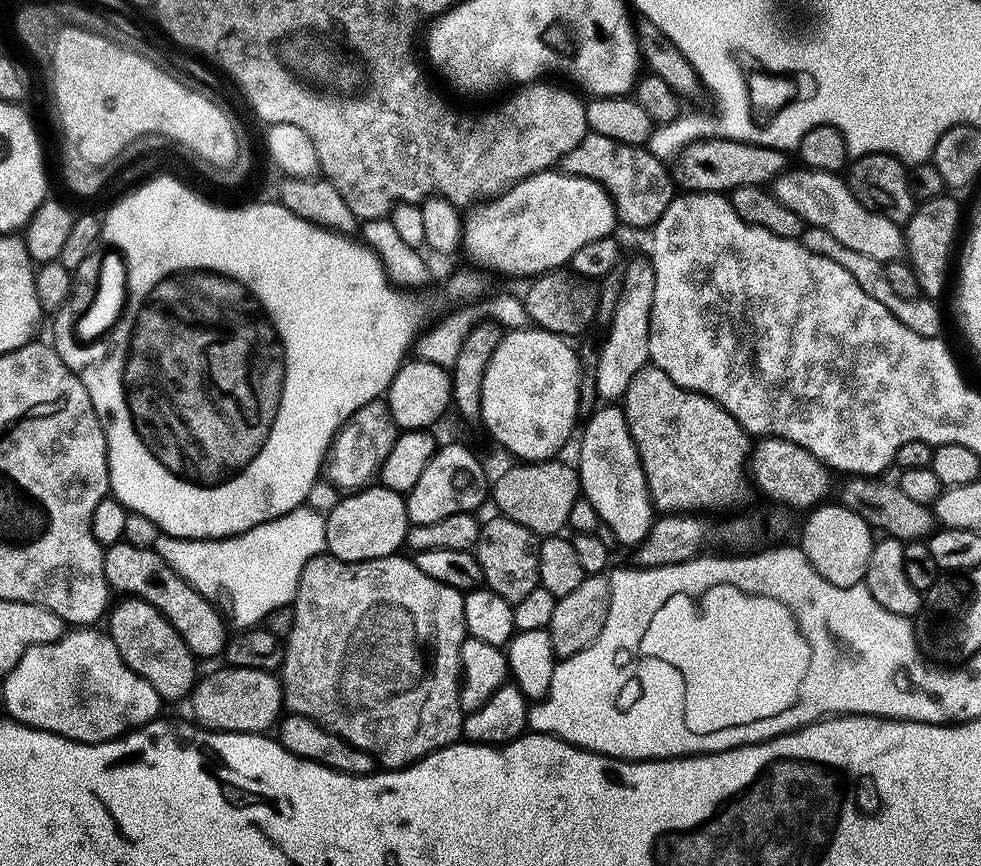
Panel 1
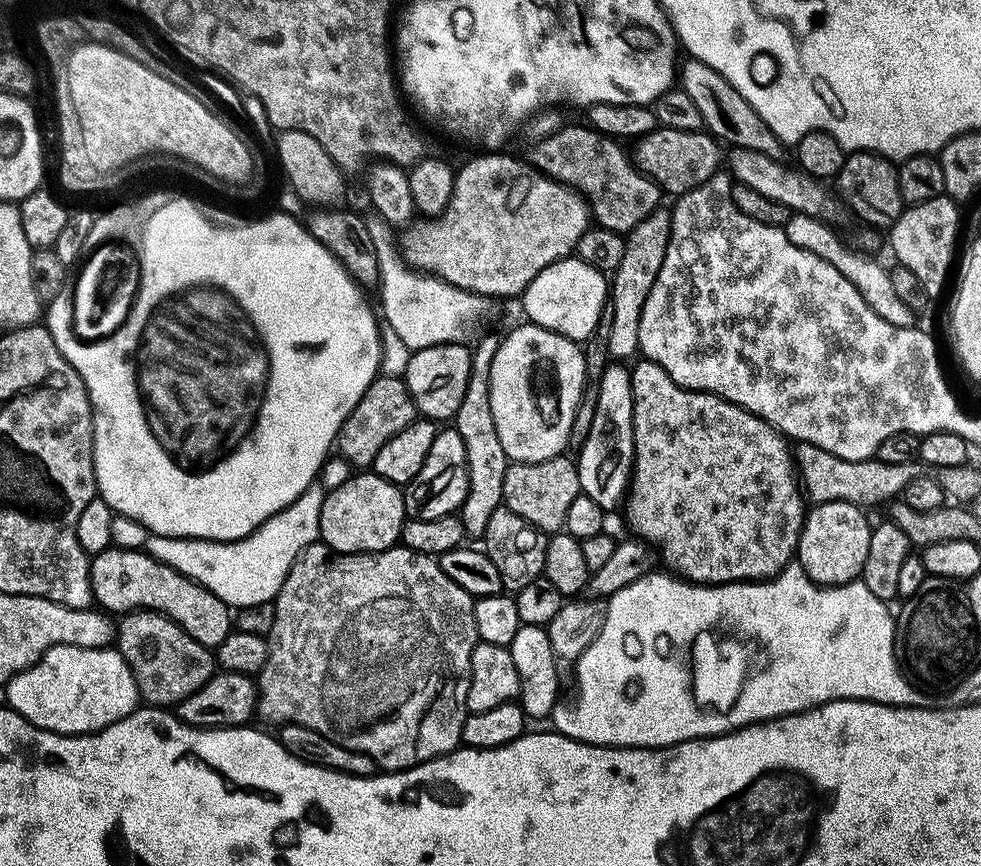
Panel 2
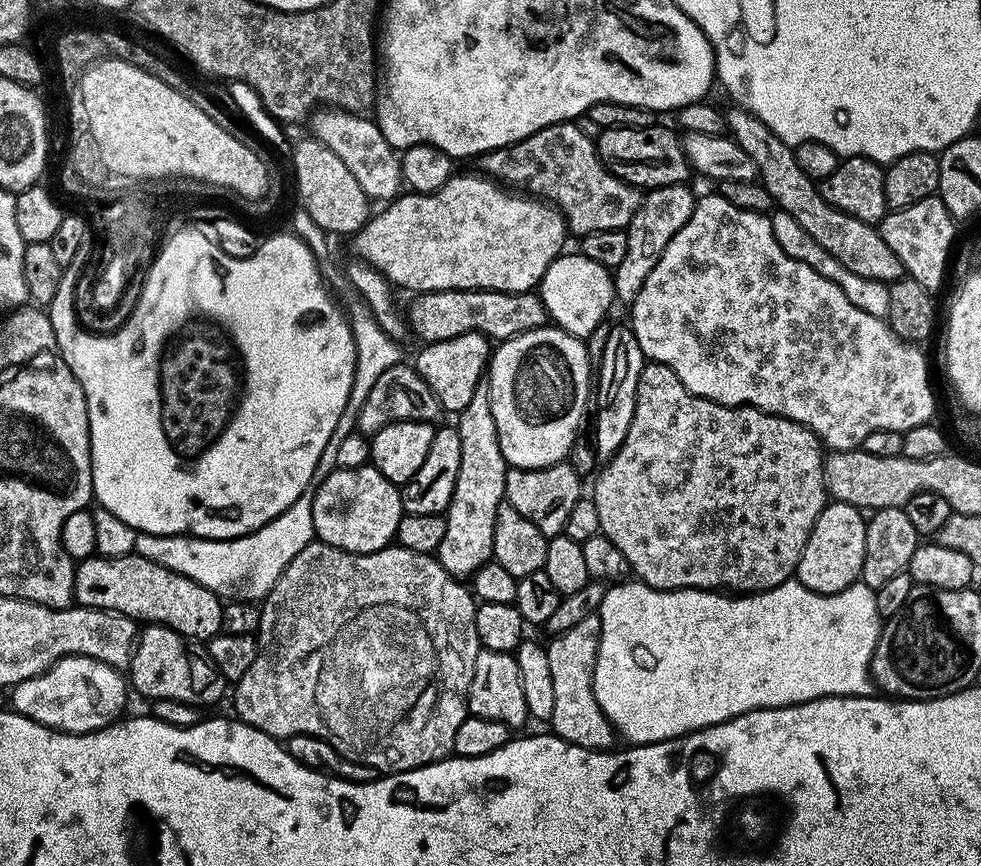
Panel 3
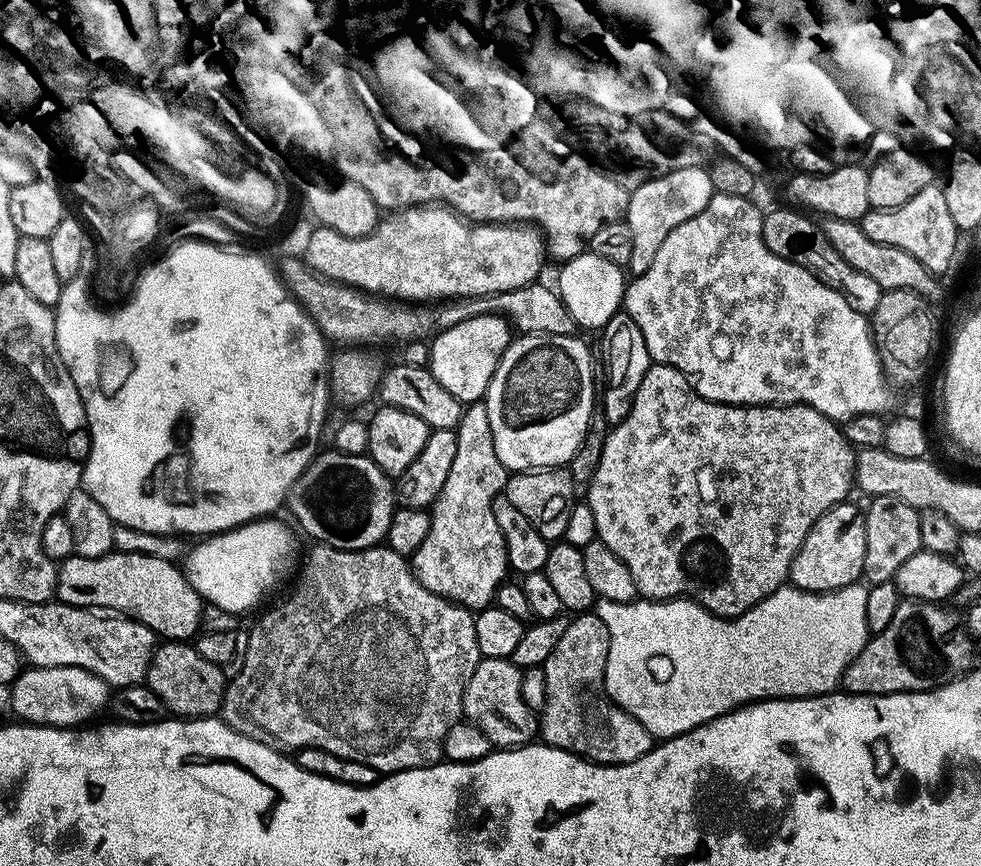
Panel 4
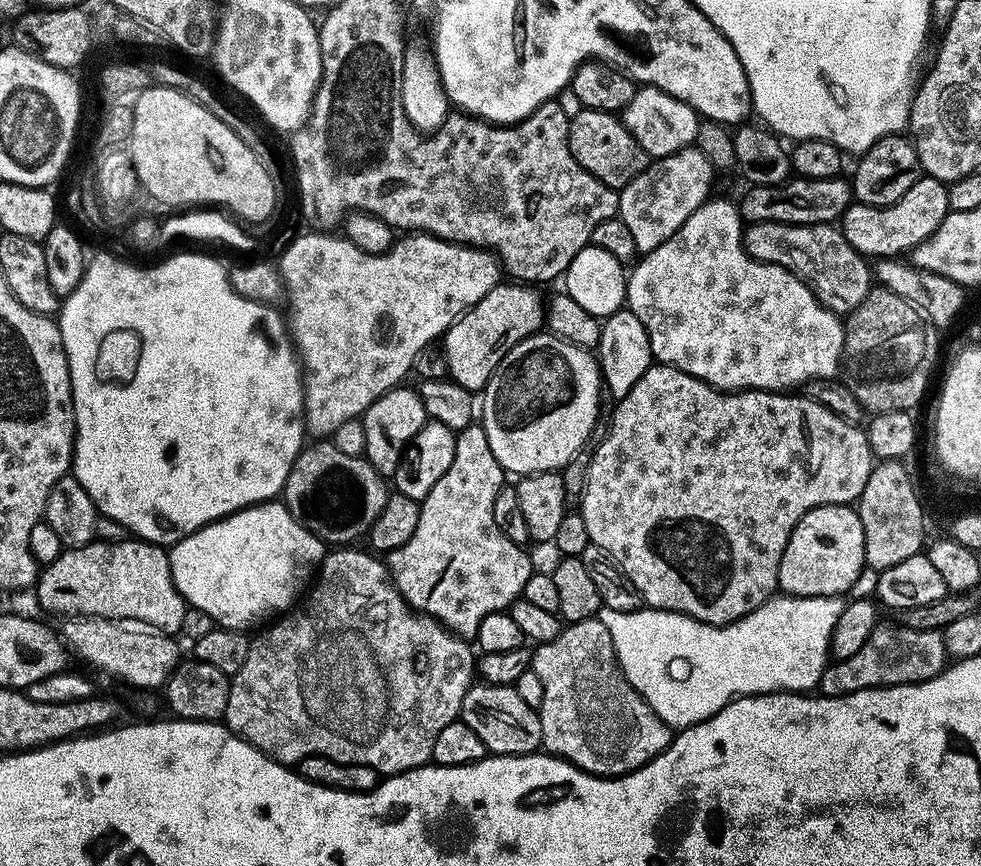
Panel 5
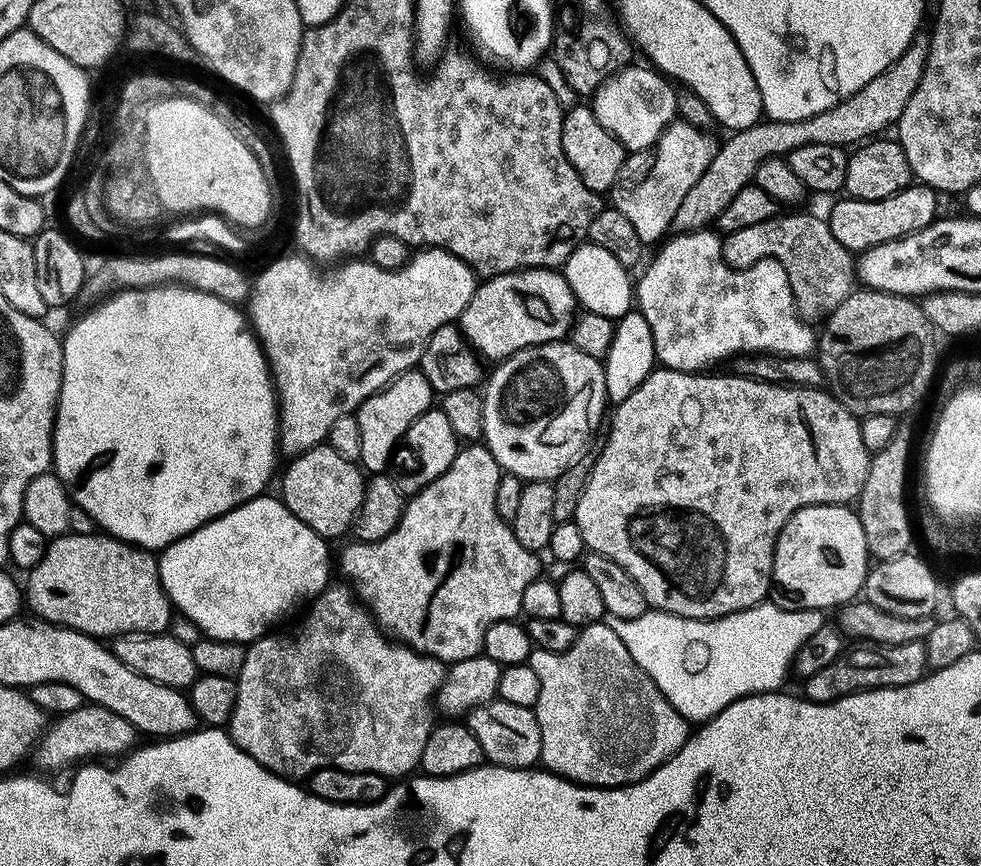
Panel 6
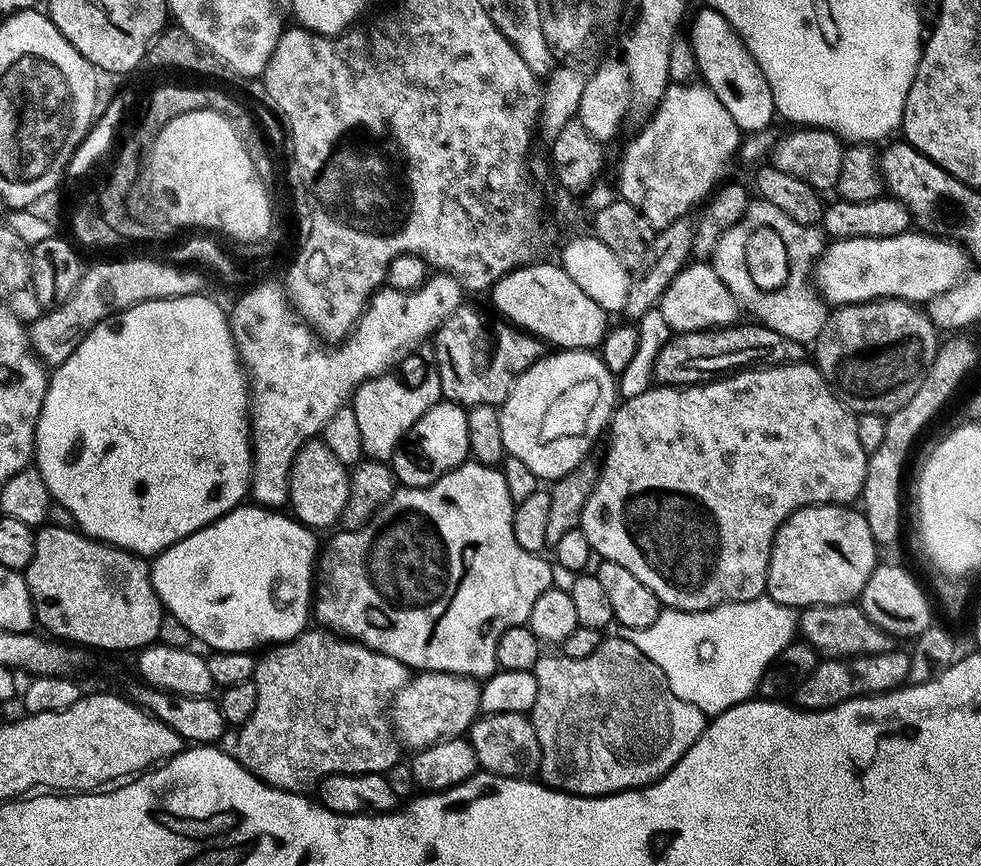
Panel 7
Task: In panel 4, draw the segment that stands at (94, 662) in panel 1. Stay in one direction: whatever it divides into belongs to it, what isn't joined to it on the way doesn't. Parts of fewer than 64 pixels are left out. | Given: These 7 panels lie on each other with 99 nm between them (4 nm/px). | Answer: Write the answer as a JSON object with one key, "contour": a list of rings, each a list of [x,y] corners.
{"contour":[[[78,666],[61,668],[25,667],[10,685],[12,708],[21,721],[49,728],[75,728],[89,723],[91,716],[107,709],[110,704],[110,686],[102,678]]]}

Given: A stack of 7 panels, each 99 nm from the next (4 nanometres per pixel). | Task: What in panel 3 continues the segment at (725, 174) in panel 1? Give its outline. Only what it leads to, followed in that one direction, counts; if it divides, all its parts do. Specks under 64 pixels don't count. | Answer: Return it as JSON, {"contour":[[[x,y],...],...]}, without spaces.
{"contour":[[[663,123],[651,124],[649,128],[605,128],[595,137],[594,143],[600,158],[614,175],[625,184],[637,189],[657,188],[663,190],[680,183],[690,173],[686,148],[674,133],[663,128]]]}

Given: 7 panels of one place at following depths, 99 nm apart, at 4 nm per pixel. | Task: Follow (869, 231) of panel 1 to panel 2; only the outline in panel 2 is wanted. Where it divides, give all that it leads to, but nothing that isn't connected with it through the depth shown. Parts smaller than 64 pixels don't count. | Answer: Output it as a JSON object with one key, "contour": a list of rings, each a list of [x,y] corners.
{"contour":[[[732,148],[726,156],[726,168],[732,171],[732,180],[738,184],[750,186],[750,190],[758,190],[762,198],[772,201],[773,205],[788,208],[789,213],[801,212],[810,214],[814,218],[825,222],[835,221],[841,205],[837,197],[827,192],[825,185],[819,180],[813,180],[811,176],[804,175],[799,168],[789,166],[787,163],[770,158],[766,154],[758,154],[758,150],[746,150],[745,148]]]}

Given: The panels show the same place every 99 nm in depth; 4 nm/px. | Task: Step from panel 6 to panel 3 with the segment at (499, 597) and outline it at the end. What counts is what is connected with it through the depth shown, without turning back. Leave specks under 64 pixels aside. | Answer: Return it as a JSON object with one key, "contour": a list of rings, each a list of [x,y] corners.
{"contour":[[[481,382],[477,386],[470,402],[458,413],[457,420],[460,421],[455,421],[454,427],[462,442],[462,463],[458,466],[458,482],[454,482],[454,494],[448,504],[448,529],[446,538],[440,543],[438,559],[452,576],[468,578],[492,560],[494,522],[498,506],[505,503],[504,487],[510,465],[505,462],[498,442],[498,426],[494,426],[487,383]]]}

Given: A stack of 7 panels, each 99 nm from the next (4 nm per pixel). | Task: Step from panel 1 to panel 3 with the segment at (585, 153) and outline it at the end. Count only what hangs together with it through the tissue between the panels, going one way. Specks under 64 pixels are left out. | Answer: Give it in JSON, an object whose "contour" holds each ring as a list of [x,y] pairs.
{"contour":[[[576,122],[551,124],[517,144],[485,152],[478,164],[489,177],[504,176],[503,183],[509,189],[523,190],[555,206],[573,237],[579,238],[594,230],[627,229],[632,215],[641,207],[641,193],[619,180],[604,165],[593,137],[588,137],[578,125]]]}

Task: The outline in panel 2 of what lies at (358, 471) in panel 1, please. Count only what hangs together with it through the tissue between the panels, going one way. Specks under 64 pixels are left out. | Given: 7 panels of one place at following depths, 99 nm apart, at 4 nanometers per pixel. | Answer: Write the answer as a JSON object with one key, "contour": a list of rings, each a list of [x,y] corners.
{"contour":[[[377,375],[366,394],[358,398],[358,406],[350,410],[346,422],[342,422],[340,433],[336,436],[335,451],[356,470],[371,469],[378,450],[382,450],[382,446],[386,446],[386,442],[390,442],[394,434],[406,430],[406,426],[410,426],[418,416],[416,404],[403,379],[399,375],[384,375]]]}

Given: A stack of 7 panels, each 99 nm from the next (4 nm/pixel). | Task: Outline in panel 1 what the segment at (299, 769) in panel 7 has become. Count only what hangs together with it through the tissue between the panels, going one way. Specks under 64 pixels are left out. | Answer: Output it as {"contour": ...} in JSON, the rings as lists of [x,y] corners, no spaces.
{"contour":[[[331,554],[314,557],[300,575],[296,587],[296,599],[291,606],[294,612],[293,628],[289,630],[287,639],[283,641],[284,660],[280,663],[278,675],[284,691],[284,708],[288,712],[296,712],[300,716],[318,722],[326,730],[330,730],[338,738],[350,742],[363,752],[370,753],[377,765],[384,770],[399,770],[415,764],[423,756],[429,756],[440,748],[447,748],[461,739],[464,730],[465,712],[460,709],[460,682],[462,669],[460,666],[460,644],[466,639],[464,631],[464,593],[456,588],[446,586],[430,574],[422,574],[418,570],[415,559],[404,557],[404,554],[383,556],[362,562],[346,562],[334,558]]]}

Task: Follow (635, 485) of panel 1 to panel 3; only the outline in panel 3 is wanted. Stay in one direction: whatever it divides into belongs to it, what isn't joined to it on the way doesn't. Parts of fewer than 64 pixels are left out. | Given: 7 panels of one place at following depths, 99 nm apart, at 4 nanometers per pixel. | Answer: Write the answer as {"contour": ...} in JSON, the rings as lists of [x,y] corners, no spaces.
{"contour":[[[613,326],[610,336],[602,345],[602,362],[598,365],[598,387],[594,392],[594,412],[596,408],[594,447],[597,457],[601,461],[611,460],[614,453],[622,446],[622,442],[630,430],[638,394],[638,378],[642,374],[645,363],[644,351],[638,346],[638,338],[633,334],[631,327]]]}

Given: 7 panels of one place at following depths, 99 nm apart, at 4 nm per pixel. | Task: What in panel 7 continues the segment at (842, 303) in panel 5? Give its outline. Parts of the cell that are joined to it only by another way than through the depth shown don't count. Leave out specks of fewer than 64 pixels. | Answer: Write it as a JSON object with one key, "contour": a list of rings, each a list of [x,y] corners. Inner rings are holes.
{"contour":[[[760,198],[757,201],[757,204],[756,201],[749,203],[744,217],[734,226],[730,226],[730,230],[726,230],[722,238],[718,238],[718,246],[710,257],[710,263],[715,268],[720,281],[726,286],[728,293],[732,295],[732,299],[743,307],[745,304],[756,315],[753,317],[770,322],[774,331],[786,338],[794,338],[794,342],[805,346],[811,345],[828,325],[829,305],[819,295],[813,294],[804,304],[805,312],[795,312],[796,304],[792,300],[804,300],[808,296],[808,284],[810,288],[810,277],[813,275],[814,265],[826,247],[825,233],[816,226],[800,225],[790,218],[789,214],[784,213],[782,209],[766,199]],[[756,224],[769,225],[781,236],[788,251],[788,277],[783,287],[776,291],[759,290],[752,281],[751,272],[748,269],[750,241],[756,235]]]}

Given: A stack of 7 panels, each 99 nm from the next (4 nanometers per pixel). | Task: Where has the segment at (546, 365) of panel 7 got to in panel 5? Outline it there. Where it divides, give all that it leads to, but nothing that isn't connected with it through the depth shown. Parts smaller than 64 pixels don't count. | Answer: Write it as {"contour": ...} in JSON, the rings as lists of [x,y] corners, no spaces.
{"contour":[[[544,330],[526,337],[524,341],[518,342],[505,354],[482,391],[482,397],[484,397],[482,423],[486,430],[486,438],[490,438],[490,450],[494,450],[494,458],[498,458],[498,462],[503,466],[505,473],[516,472],[517,477],[533,476],[535,472],[554,472],[563,469],[564,465],[570,463],[576,456],[581,455],[583,448],[580,447],[587,442],[588,435],[591,434],[592,427],[596,424],[596,415],[600,412],[600,392],[602,396],[602,373],[591,351],[574,346],[565,340],[560,340]]]}

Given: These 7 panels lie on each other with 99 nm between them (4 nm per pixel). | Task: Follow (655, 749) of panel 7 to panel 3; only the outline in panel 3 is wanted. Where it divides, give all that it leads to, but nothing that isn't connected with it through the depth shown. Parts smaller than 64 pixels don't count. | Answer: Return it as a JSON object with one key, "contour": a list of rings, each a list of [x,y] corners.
{"contour":[[[599,615],[590,616],[578,622],[578,626],[566,630],[566,634],[558,634],[547,641],[550,679],[554,682],[554,714],[550,727],[555,735],[571,744],[577,744],[583,748],[608,750],[615,745],[612,743],[618,740],[618,733],[598,706],[598,698],[594,696],[592,679],[599,645]]]}

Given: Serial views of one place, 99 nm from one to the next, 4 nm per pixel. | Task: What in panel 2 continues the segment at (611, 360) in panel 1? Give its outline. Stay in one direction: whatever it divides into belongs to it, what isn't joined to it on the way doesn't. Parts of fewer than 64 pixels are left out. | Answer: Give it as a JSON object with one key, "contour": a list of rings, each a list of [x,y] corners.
{"contour":[[[664,206],[651,212],[626,234],[626,254],[622,254],[622,263],[610,276],[610,306],[614,310],[614,322],[610,322],[608,354],[613,361],[624,362],[627,356],[637,355],[640,346],[638,322],[642,318],[642,306],[646,306],[646,298],[650,294],[650,286],[654,286],[654,278],[658,278],[658,270],[662,270],[670,237],[672,214]]]}

